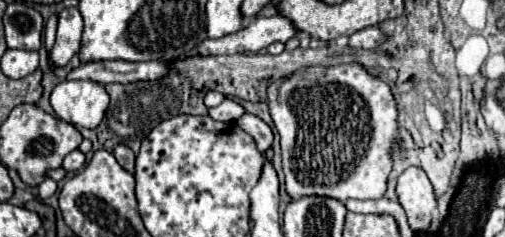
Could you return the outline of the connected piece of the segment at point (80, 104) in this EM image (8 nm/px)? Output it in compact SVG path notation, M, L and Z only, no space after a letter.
M69 80L53 88L49 102L61 120L79 128L97 128L109 106L109 96L99 82Z

